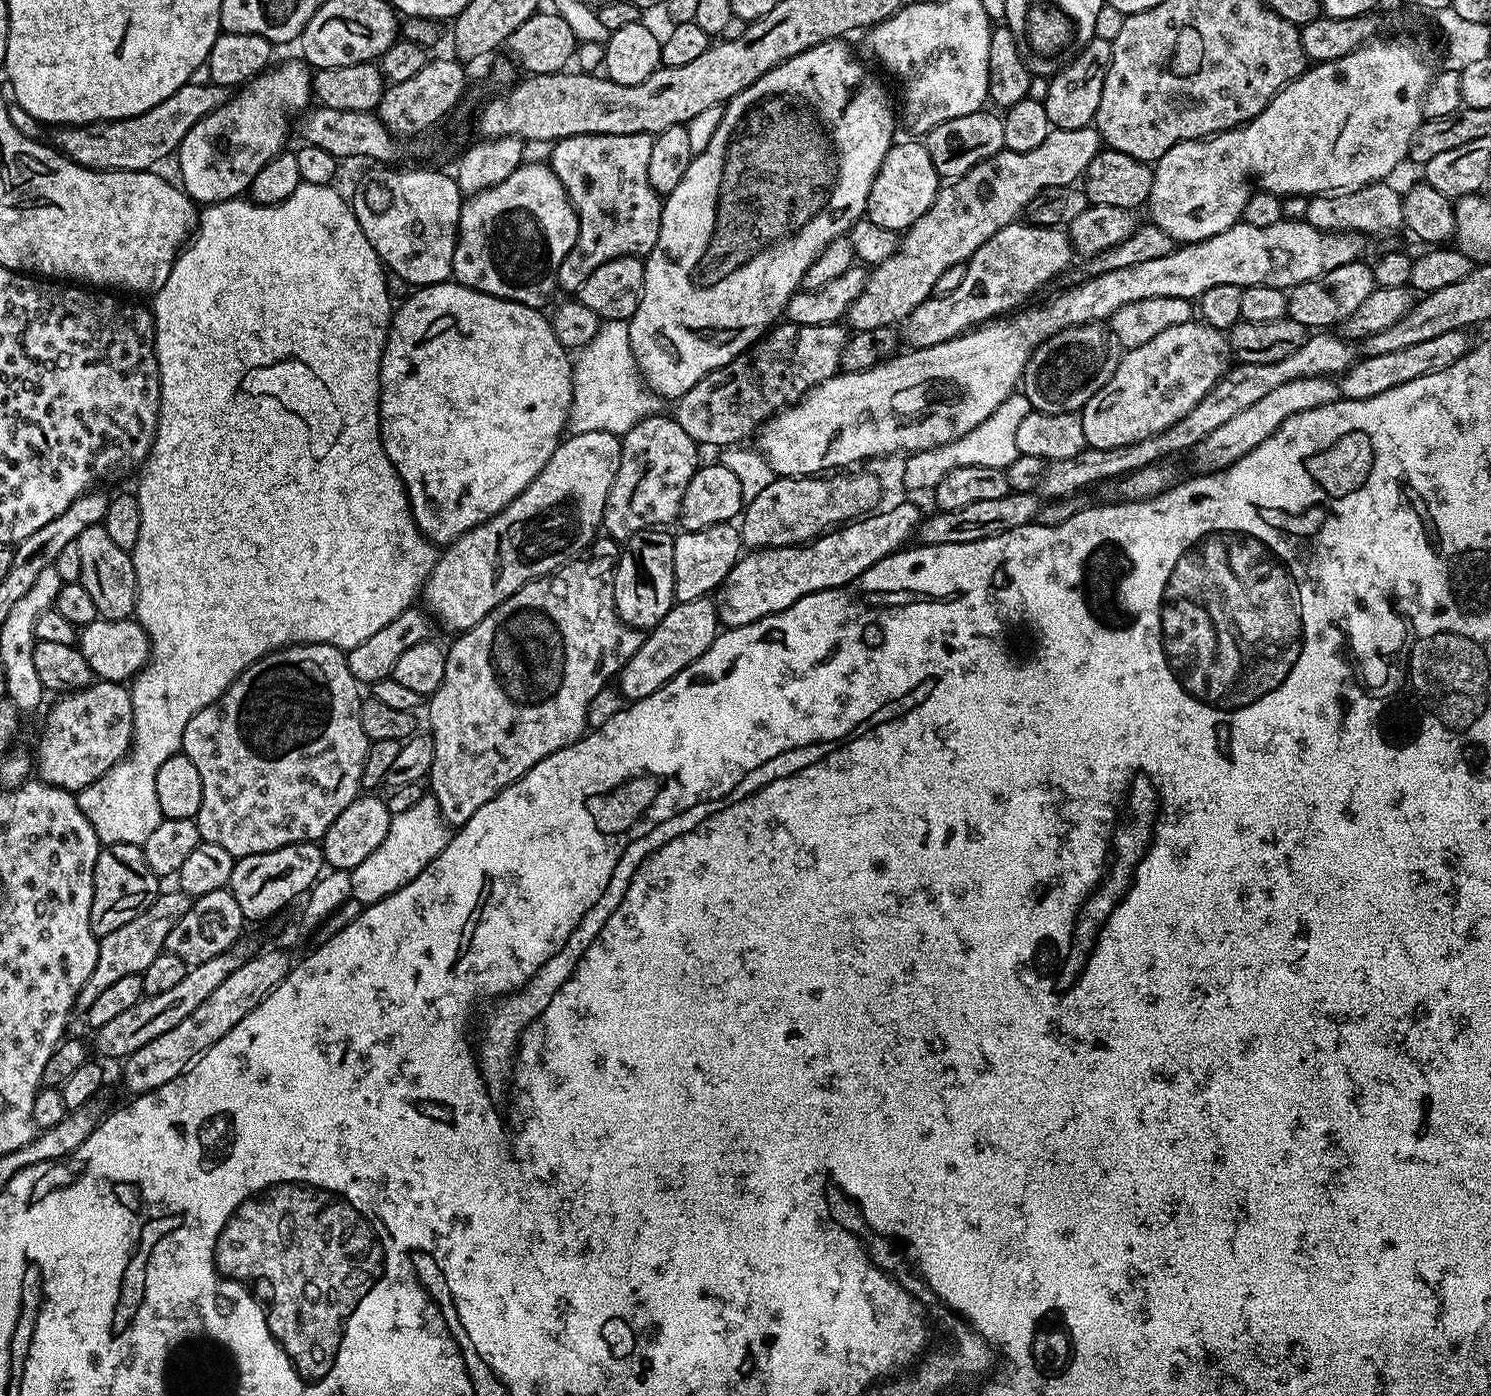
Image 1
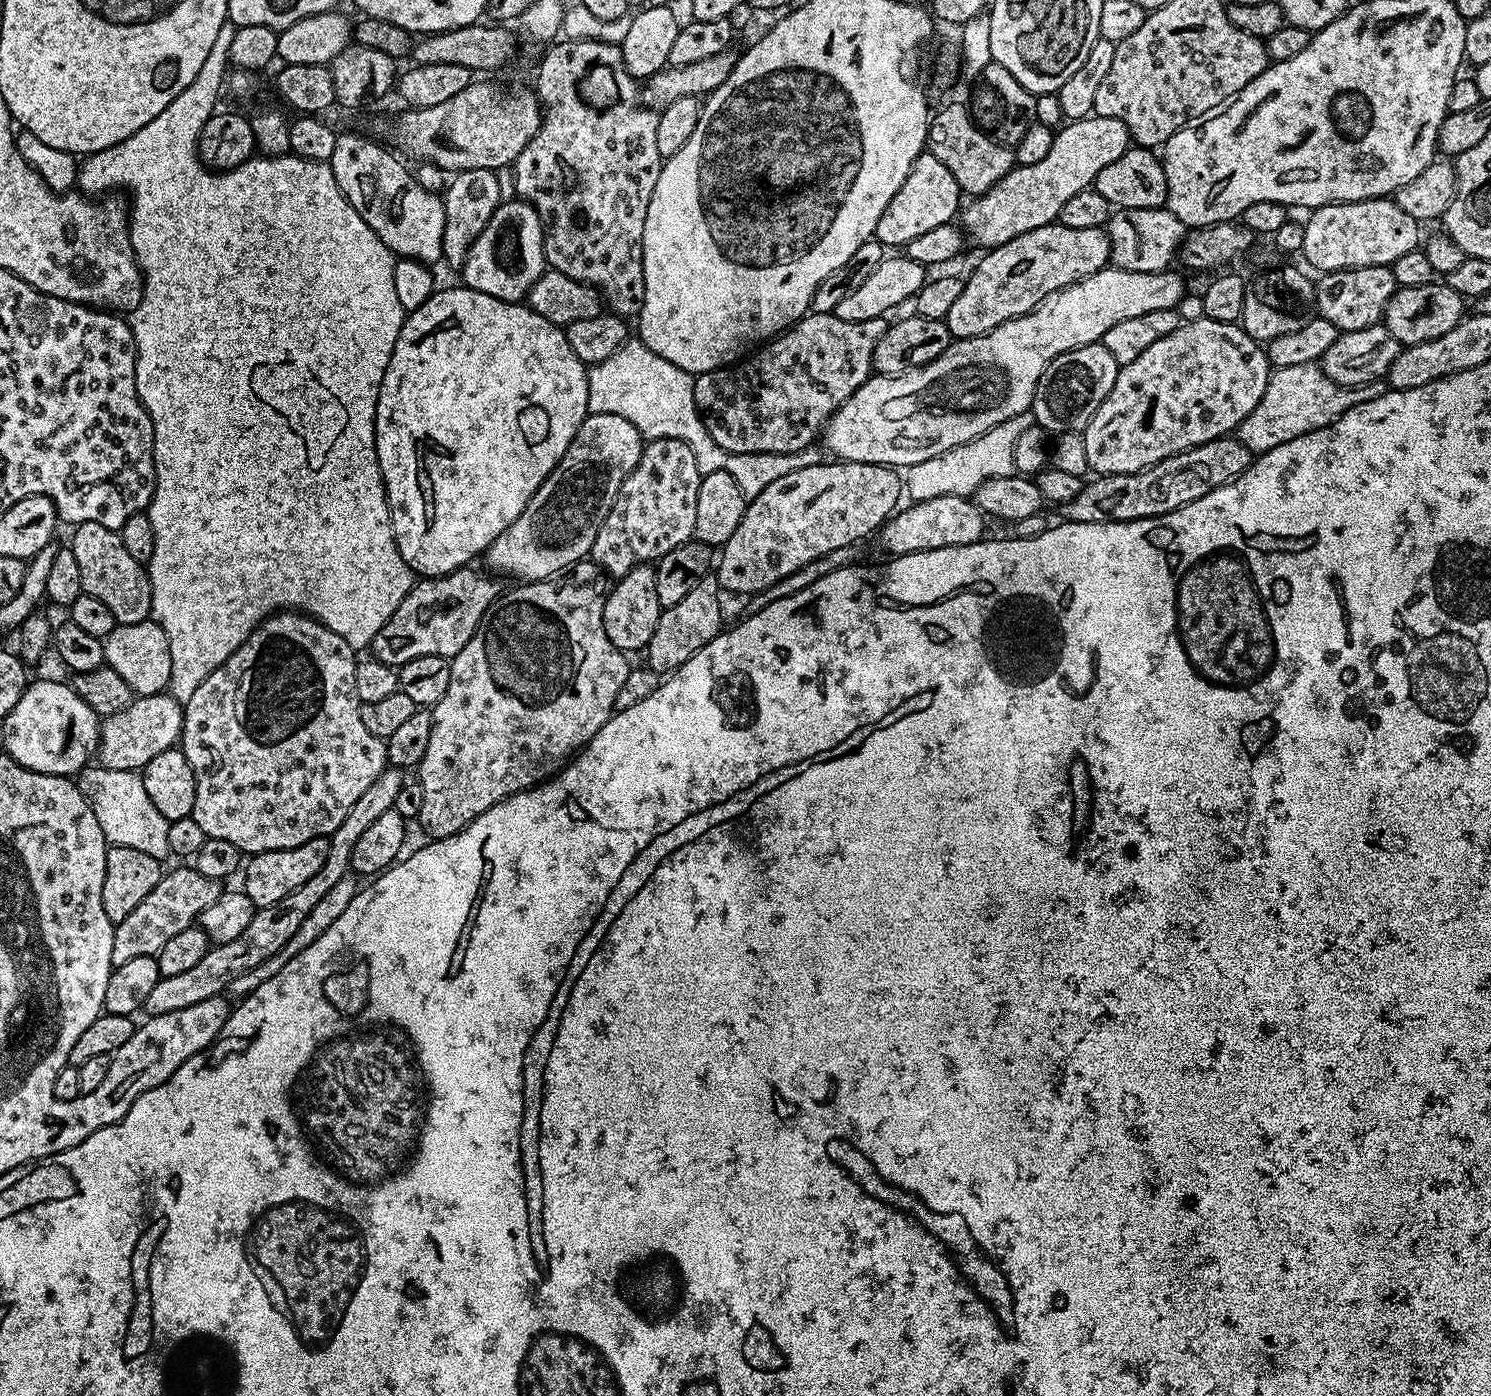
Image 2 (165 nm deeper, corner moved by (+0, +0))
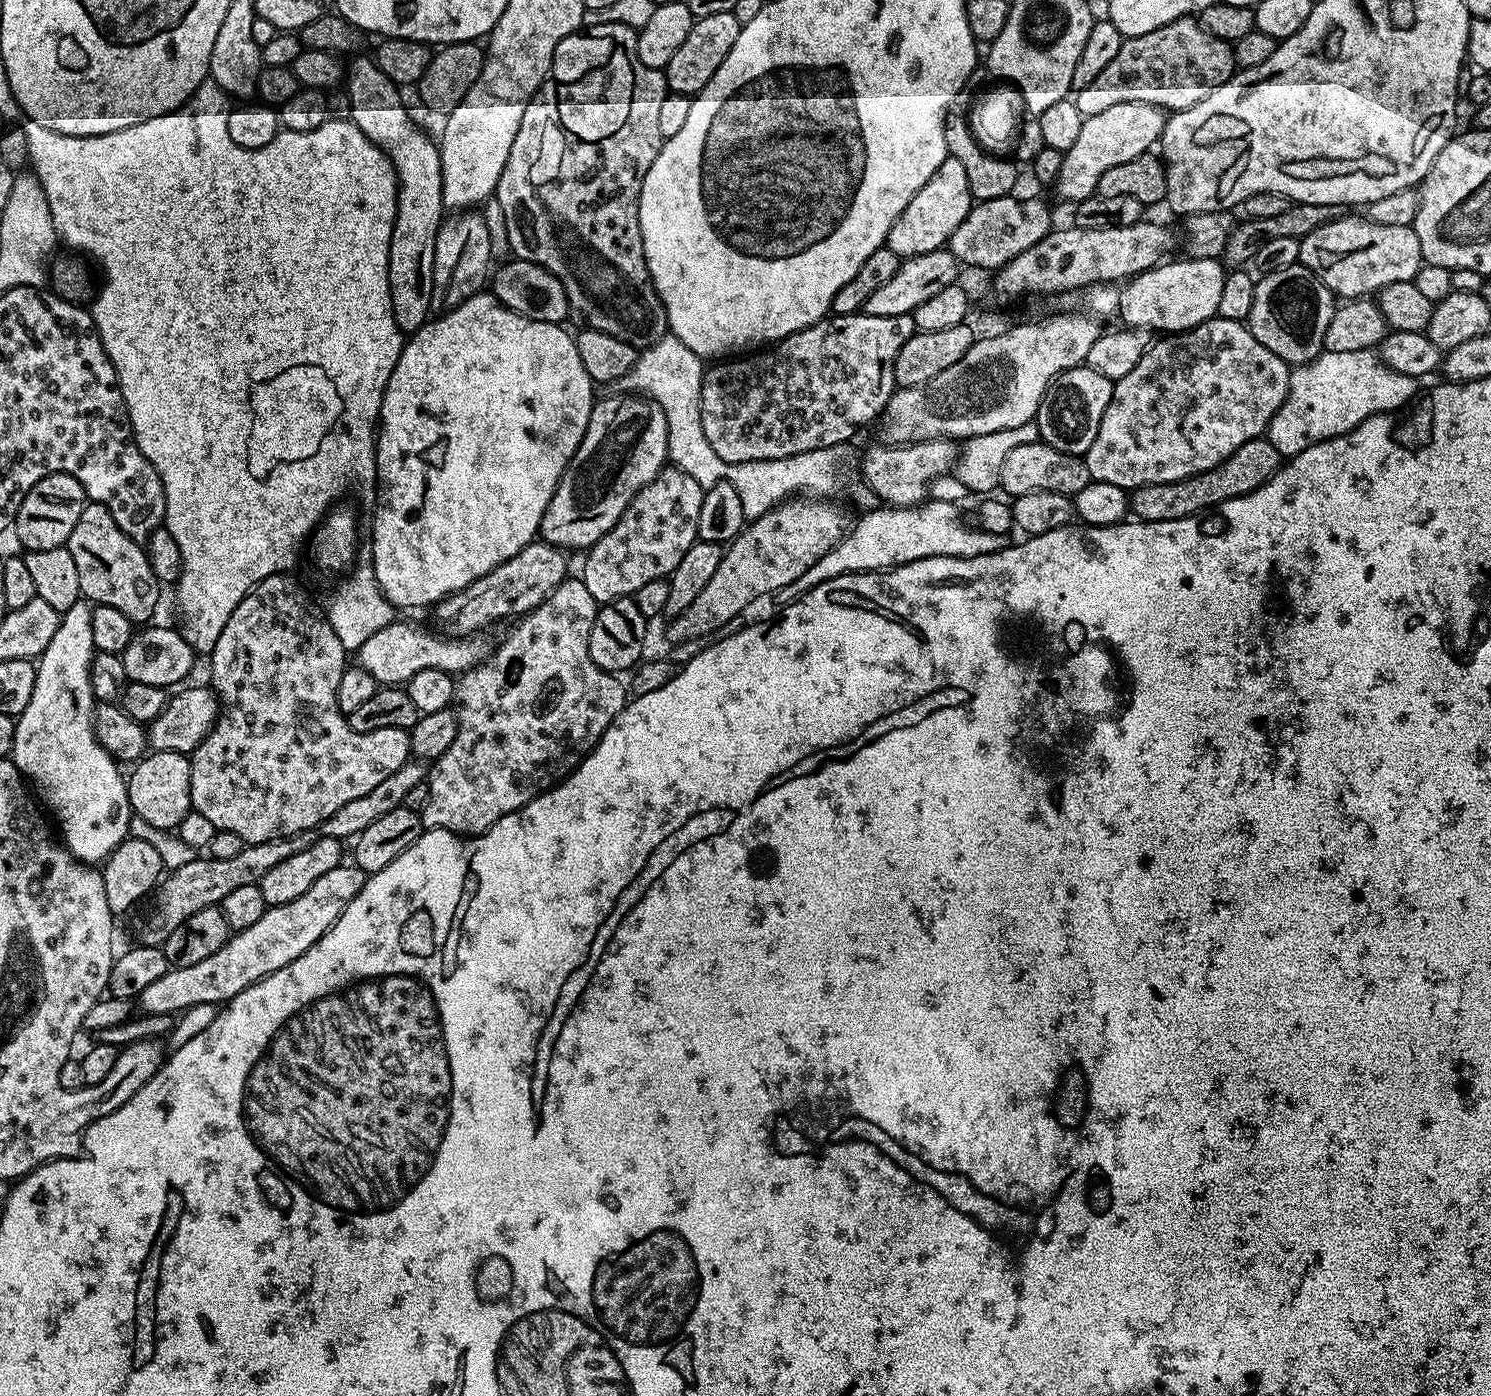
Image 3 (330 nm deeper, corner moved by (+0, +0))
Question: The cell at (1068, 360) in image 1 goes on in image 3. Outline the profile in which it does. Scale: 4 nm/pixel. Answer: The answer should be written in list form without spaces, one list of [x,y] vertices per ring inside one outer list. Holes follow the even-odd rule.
[[[1087,366],[1066,368],[1062,374],[1055,376],[1036,411],[1040,440],[1054,446],[1054,450],[1083,457],[1090,446],[1094,446],[1094,438],[1098,438],[1098,426],[1112,397],[1113,383],[1106,374],[1098,374],[1098,370]]]

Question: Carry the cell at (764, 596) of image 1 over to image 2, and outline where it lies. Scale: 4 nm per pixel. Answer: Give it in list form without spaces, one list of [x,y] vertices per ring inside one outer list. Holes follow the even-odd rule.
[[[939,496],[929,500],[917,500],[907,505],[909,508],[901,507],[899,511],[888,517],[884,521],[884,527],[879,529],[880,544],[886,551],[892,552],[893,557],[905,556],[911,552],[925,552],[926,550],[938,550],[939,548],[949,548],[950,546],[966,546],[967,544],[977,544],[985,539],[984,523],[986,517],[980,508],[966,496]]]

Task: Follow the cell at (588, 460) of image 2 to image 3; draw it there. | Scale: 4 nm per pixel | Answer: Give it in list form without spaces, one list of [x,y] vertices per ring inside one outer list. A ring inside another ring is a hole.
[[[619,394],[608,396],[605,400],[597,399],[592,405],[590,422],[586,426],[586,434],[574,454],[574,458],[566,466],[558,486],[554,490],[554,498],[550,498],[550,506],[546,506],[546,514],[542,514],[539,539],[546,544],[573,550],[587,550],[592,547],[602,534],[606,534],[622,518],[626,506],[638,494],[638,490],[661,472],[668,460],[668,427],[666,414],[662,406],[639,394]]]

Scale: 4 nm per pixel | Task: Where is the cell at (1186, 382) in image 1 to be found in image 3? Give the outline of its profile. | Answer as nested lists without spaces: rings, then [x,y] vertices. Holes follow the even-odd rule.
[[[1213,318],[1187,332],[1165,335],[1151,344],[1142,354],[1142,362],[1126,378],[1113,383],[1112,397],[1098,426],[1098,438],[1094,438],[1094,446],[1082,459],[1093,480],[1114,482],[1114,486],[1125,490],[1202,474],[1230,458],[1238,446],[1259,440],[1267,433],[1268,423],[1278,414],[1288,393],[1289,371],[1289,364],[1266,350],[1247,323],[1238,320]]]

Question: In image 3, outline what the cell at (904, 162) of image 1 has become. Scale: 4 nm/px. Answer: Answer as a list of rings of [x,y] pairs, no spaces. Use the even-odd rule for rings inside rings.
[[[946,157],[942,166],[934,170],[930,182],[926,182],[926,186],[922,186],[922,190],[918,190],[918,194],[910,198],[906,210],[902,210],[894,226],[890,226],[886,247],[894,250],[894,254],[902,258],[930,254],[934,250],[945,247],[954,230],[962,226],[962,218],[966,218],[973,203],[965,168],[958,162],[958,158]]]

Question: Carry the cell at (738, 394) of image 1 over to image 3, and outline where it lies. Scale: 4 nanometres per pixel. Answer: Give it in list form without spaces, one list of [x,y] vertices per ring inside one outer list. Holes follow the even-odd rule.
[[[832,314],[790,334],[775,346],[713,363],[704,373],[700,395],[706,442],[710,442],[710,446],[714,446],[714,454],[728,464],[790,458],[794,454],[806,454],[806,450],[822,450],[835,444],[849,443],[859,428],[866,427],[887,408],[892,393],[897,391],[894,358],[898,358],[898,350],[902,350],[903,344],[916,332],[914,318],[910,314]]]

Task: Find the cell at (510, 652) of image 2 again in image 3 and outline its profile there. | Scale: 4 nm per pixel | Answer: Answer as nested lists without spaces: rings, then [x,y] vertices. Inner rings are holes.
[[[566,578],[533,612],[525,612],[523,616],[519,617],[513,623],[516,625],[505,634],[504,641],[497,648],[495,645],[489,655],[455,681],[454,704],[458,721],[456,737],[454,742],[450,742],[450,750],[446,750],[446,754],[442,754],[431,765],[426,777],[428,800],[424,811],[420,813],[420,820],[425,829],[446,829],[448,832],[454,832],[467,838],[494,826],[494,822],[498,822],[506,812],[513,812],[526,806],[534,797],[547,792],[548,789],[560,783],[569,772],[573,772],[580,765],[580,761],[592,751],[592,747],[602,738],[602,734],[608,729],[612,719],[624,708],[626,695],[624,696],[623,686],[616,681],[619,679],[611,672],[603,672],[590,658],[590,630],[594,626],[594,618],[598,611],[597,602],[594,598],[590,598],[590,590],[586,590],[583,579],[572,579]]]

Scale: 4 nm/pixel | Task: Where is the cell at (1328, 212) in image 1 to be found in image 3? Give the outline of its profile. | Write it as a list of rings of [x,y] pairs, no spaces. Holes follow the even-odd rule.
[[[1345,214],[1306,234],[1300,241],[1299,263],[1309,268],[1337,297],[1344,296],[1340,298],[1368,298],[1394,282],[1415,281],[1420,265],[1424,263],[1422,246],[1418,246],[1416,231],[1406,226],[1382,226],[1360,216]]]

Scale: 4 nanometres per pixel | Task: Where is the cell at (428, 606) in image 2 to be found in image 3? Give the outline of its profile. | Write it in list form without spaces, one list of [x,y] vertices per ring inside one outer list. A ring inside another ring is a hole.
[[[537,538],[526,545],[514,558],[502,562],[502,566],[494,566],[490,574],[482,574],[470,586],[458,590],[435,605],[434,613],[438,621],[454,628],[457,636],[471,636],[479,633],[479,628],[500,620],[503,616],[519,618],[525,612],[533,612],[558,585],[569,575],[569,553],[553,544],[546,544]]]

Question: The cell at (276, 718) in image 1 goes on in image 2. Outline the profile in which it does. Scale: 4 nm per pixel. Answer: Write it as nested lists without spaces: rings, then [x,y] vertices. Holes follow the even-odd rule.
[[[277,610],[257,626],[234,654],[214,674],[202,682],[202,686],[194,690],[194,693],[183,703],[184,722],[181,732],[180,750],[169,750],[158,754],[158,758],[150,758],[150,762],[143,768],[142,775],[146,794],[150,794],[150,802],[154,802],[160,816],[165,816],[169,822],[178,818],[191,816],[198,823],[207,839],[221,838],[221,840],[233,843],[242,854],[253,856],[262,852],[274,850],[286,850],[302,846],[302,842],[310,842],[310,838],[319,836],[331,837],[338,826],[342,826],[342,818],[350,814],[350,806],[358,802],[359,796],[364,793],[389,767],[388,745],[380,740],[362,723],[360,717],[361,702],[354,690],[354,670],[358,659],[357,649],[346,642],[346,638],[338,638],[334,630],[330,630],[325,624],[320,624],[313,616],[295,610]]]

